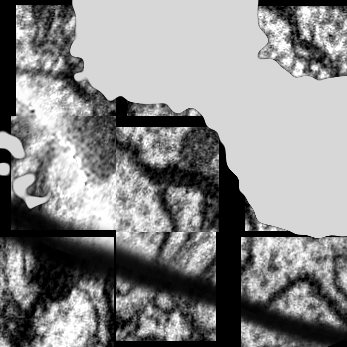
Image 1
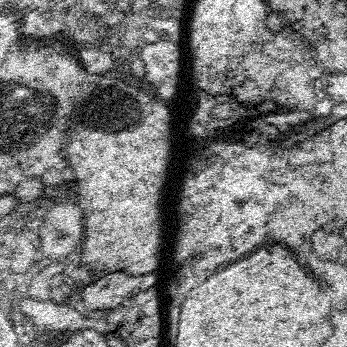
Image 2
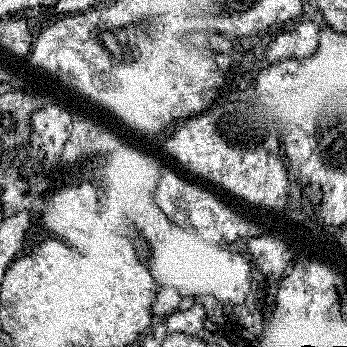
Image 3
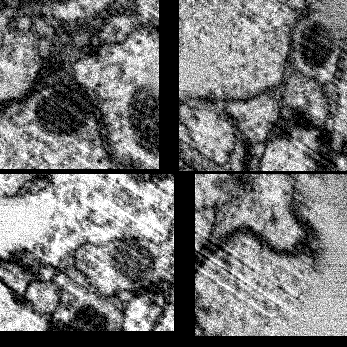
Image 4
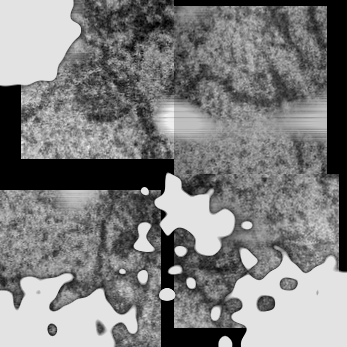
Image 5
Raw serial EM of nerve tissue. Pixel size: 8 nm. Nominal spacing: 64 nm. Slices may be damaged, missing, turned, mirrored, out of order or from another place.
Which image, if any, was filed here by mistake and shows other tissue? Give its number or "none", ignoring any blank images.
none

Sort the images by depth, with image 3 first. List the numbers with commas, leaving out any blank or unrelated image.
3, 4, 1, 5, 2

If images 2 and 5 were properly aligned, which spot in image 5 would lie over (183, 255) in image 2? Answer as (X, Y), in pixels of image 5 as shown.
(290, 89)

